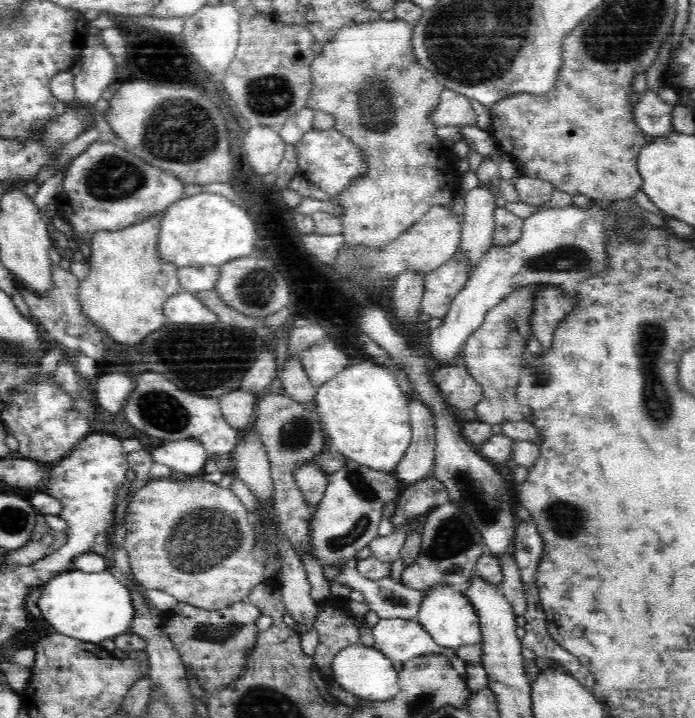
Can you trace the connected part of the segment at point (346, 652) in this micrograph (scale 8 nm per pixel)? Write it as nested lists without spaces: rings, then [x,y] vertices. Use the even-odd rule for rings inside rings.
[[[361,642],[344,647],[334,655],[332,672],[334,680],[342,686],[344,691],[371,702],[392,699],[401,690],[398,673],[391,659],[376,647],[369,647]]]

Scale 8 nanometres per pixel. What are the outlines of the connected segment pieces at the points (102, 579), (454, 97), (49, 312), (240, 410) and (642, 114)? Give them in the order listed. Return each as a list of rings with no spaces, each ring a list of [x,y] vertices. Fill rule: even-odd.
[[[108,567],[102,572],[70,568],[57,574],[42,586],[37,605],[56,633],[93,643],[128,632],[134,618],[130,590],[108,572]]]
[[[445,88],[430,121],[438,126],[476,126],[476,112],[466,95]]]
[[[52,264],[51,269],[53,272],[53,287],[47,293],[38,295],[38,293],[34,293],[34,291],[25,288],[23,284],[18,284],[20,294],[29,306],[33,319],[40,323],[40,326],[48,340],[60,343],[60,346],[66,348],[67,352],[80,351],[90,358],[97,360],[98,358],[102,358],[102,354],[104,354],[102,334],[98,331],[98,328],[94,327],[94,324],[92,324],[88,318],[84,317],[81,306],[79,306],[77,290],[80,280],[78,280],[70,269],[62,269],[60,265]],[[68,326],[86,328],[86,334],[89,334],[89,336],[78,337],[78,334],[76,334],[76,336],[74,336],[74,334],[68,334]]]
[[[238,389],[218,398],[224,418],[235,429],[244,430],[254,422],[259,396]]]
[[[647,88],[633,101],[633,117],[644,134],[673,133],[673,106],[658,97],[657,90]]]

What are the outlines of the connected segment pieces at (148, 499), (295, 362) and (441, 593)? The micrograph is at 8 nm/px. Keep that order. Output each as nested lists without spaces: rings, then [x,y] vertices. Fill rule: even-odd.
[[[200,474],[186,475],[181,480],[171,477],[150,480],[134,491],[125,518],[127,534],[123,546],[129,556],[131,572],[148,591],[156,588],[180,602],[218,611],[244,601],[254,588],[268,579],[264,564],[253,552],[256,537],[252,524],[248,522],[248,510],[231,489],[206,482]]]
[[[292,355],[285,362],[281,381],[283,391],[290,394],[294,401],[302,402],[304,405],[306,402],[314,402],[318,387],[306,375],[300,356]]]
[[[440,583],[426,590],[417,618],[424,630],[428,631],[440,646],[456,650],[464,644],[481,643],[481,626],[477,610],[466,594],[456,591],[450,583]]]

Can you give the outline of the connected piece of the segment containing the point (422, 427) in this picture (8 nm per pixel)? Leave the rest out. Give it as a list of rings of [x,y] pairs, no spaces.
[[[414,394],[409,402],[411,443],[400,464],[394,471],[403,487],[432,476],[435,462],[434,417],[428,406],[416,399]]]

